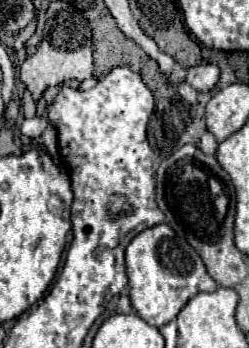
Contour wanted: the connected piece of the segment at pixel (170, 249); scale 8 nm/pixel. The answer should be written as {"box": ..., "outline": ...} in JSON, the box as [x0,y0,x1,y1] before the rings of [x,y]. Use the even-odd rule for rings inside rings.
{"box":[126,223,216,327],"outline":[[[166,223],[144,229],[132,239],[126,249],[126,273],[130,303],[136,313],[152,327],[162,327],[176,319],[182,307],[196,293],[216,289],[216,281],[208,275],[200,255]]]}

